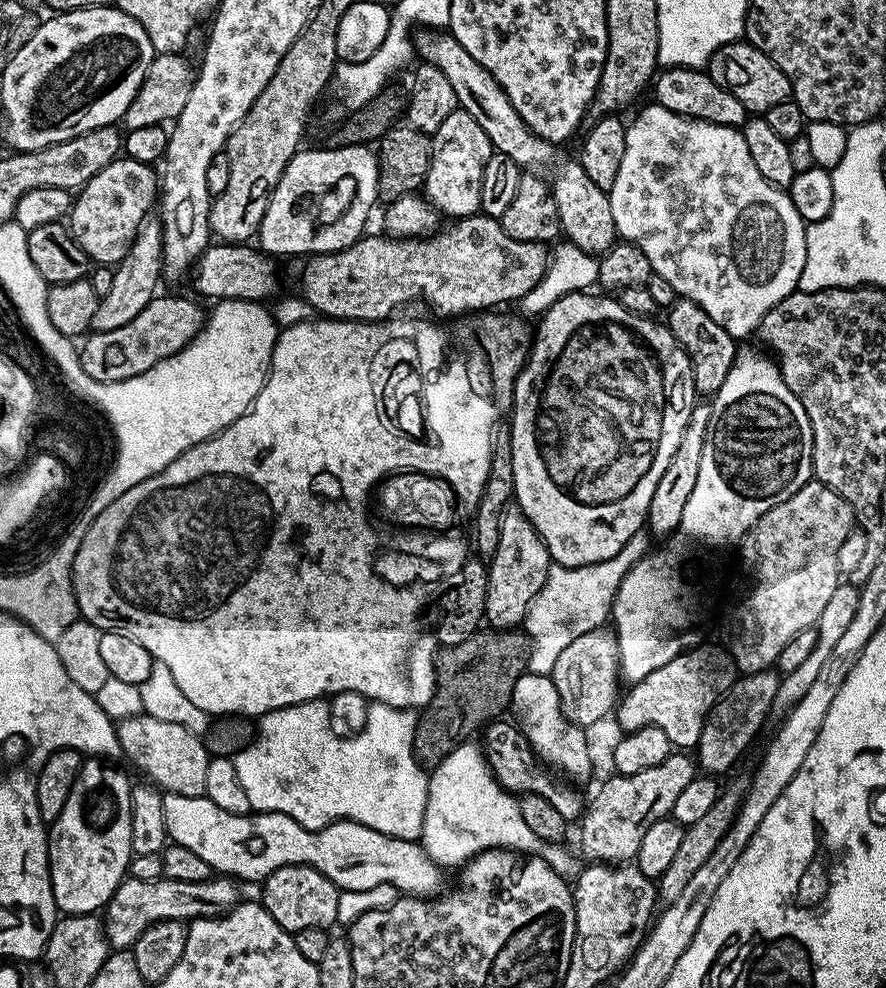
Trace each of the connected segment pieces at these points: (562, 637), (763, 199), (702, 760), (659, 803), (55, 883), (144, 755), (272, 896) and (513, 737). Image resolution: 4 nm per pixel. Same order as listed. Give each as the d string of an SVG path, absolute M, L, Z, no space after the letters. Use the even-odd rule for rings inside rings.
M641 530L614 554L614 558L606 558L606 562L594 562L590 566L567 568L553 563L548 570L548 577L542 590L534 598L530 610L522 625L527 639L530 641L528 654L528 671L534 674L549 675L554 670L554 662L574 638L581 637L586 631L603 628L609 623L612 614L612 603L618 594L618 586L622 586L622 578L632 567L648 555L650 536Z
M655 102L649 103L649 108L644 108L630 123L625 127L626 134L626 154L622 154L622 166L618 166L618 178L614 178L614 186L609 190L610 198L610 214L614 214L614 226L616 227L617 237L621 241L638 246L638 250L642 250L642 254L646 254L646 258L650 258L650 266L653 273L662 278L666 278L666 282L670 282L670 286L676 291L677 297L694 302L698 306L702 306L702 310L706 310L706 314L710 314L710 318L714 318L714 322L718 322L718 326L722 326L722 330L726 330L726 334L730 334L733 338L741 338L740 336L748 336L757 331L763 316L770 311L772 307L778 306L783 299L794 291L797 291L800 275L802 274L802 266L806 266L806 234L804 233L806 222L798 214L798 210L794 210L794 202L788 197L787 191L775 188L770 182L766 182L766 178L762 178L758 166L754 166L754 158L750 158L750 150L746 146L746 138L740 128L731 128L730 126L718 126L710 122L702 122L701 120L691 120L685 116L674 114L670 110L666 110ZM664 152L670 152L672 156L684 156L674 158L674 174L672 174L672 190L664 190L662 194L672 194L674 202L672 202L672 210L664 212L670 216L664 218L656 218L656 198L652 198L652 192L658 192L656 186L646 186L648 182L648 174L650 180L654 176L654 170L658 170L656 166L660 166L664 162ZM656 220L682 220L682 224L668 224L666 226L666 234L682 234L686 230L692 228L692 238L664 238L664 234L660 232L662 228L656 224Z
M775 671L749 672L732 681L731 688L721 696L708 713L708 721L700 735L700 743L694 749L699 767L708 774L728 772L736 759L752 744L760 732L764 719L772 712L772 699L778 694L780 676Z
M673 750L672 753L666 758L666 762L658 762L658 766L650 766L650 770L638 770L638 774L630 774L629 776L622 776L619 774L612 774L612 777L597 790L592 796L592 801L587 801L586 807L582 812L582 819L579 821L580 824L580 848L584 851L585 861L588 862L603 862L605 864L623 864L625 862L635 861L636 855L638 854L638 845L642 843L643 836L646 835L646 830L650 830L650 826L654 826L654 822L663 820L671 817L672 807L674 802L678 799L678 794L682 794L682 790L690 781L698 774L698 764L695 759L687 751L684 750Z
M88 758L80 765L80 773L78 778L74 778L74 786L70 786L70 798L66 798L66 806L62 806L62 814L58 814L58 818L51 821L48 833L48 869L50 870L50 882L54 890L54 898L56 899L56 907L61 913L70 916L86 916L96 914L107 905L108 900L114 894L114 890L126 878L129 871L129 864L133 859L132 847L130 846L130 794L132 793L133 781L128 780L128 776L124 772L119 772L116 768L111 768L111 763L105 762L100 758Z
M136 715L121 719L116 724L116 733L123 759L128 759L140 772L145 772L147 779L155 787L165 793L186 794L187 796L202 796L206 790L206 766L210 759L210 752L207 752L205 741L195 736L190 730L178 726L174 722L162 722L162 718L153 716Z
M295 864L294 866L282 866L274 870L263 880L264 897L262 903L270 918L278 922L287 932L295 933L298 930L310 930L311 928L333 927L336 915L340 912L340 899L342 893L326 874L314 870L305 864Z
M497 718L491 721L484 734L482 748L486 753L489 770L492 772L493 778L505 791L513 794L544 796L546 802L550 802L550 806L554 806L554 810L558 810L558 814L562 814L562 818L569 822L575 821L581 815L582 800L580 804L579 794L572 789L575 787L568 782L555 784L552 781L553 773L545 767L540 757L536 755L536 751L530 746L530 742L520 733L519 728L511 719Z

